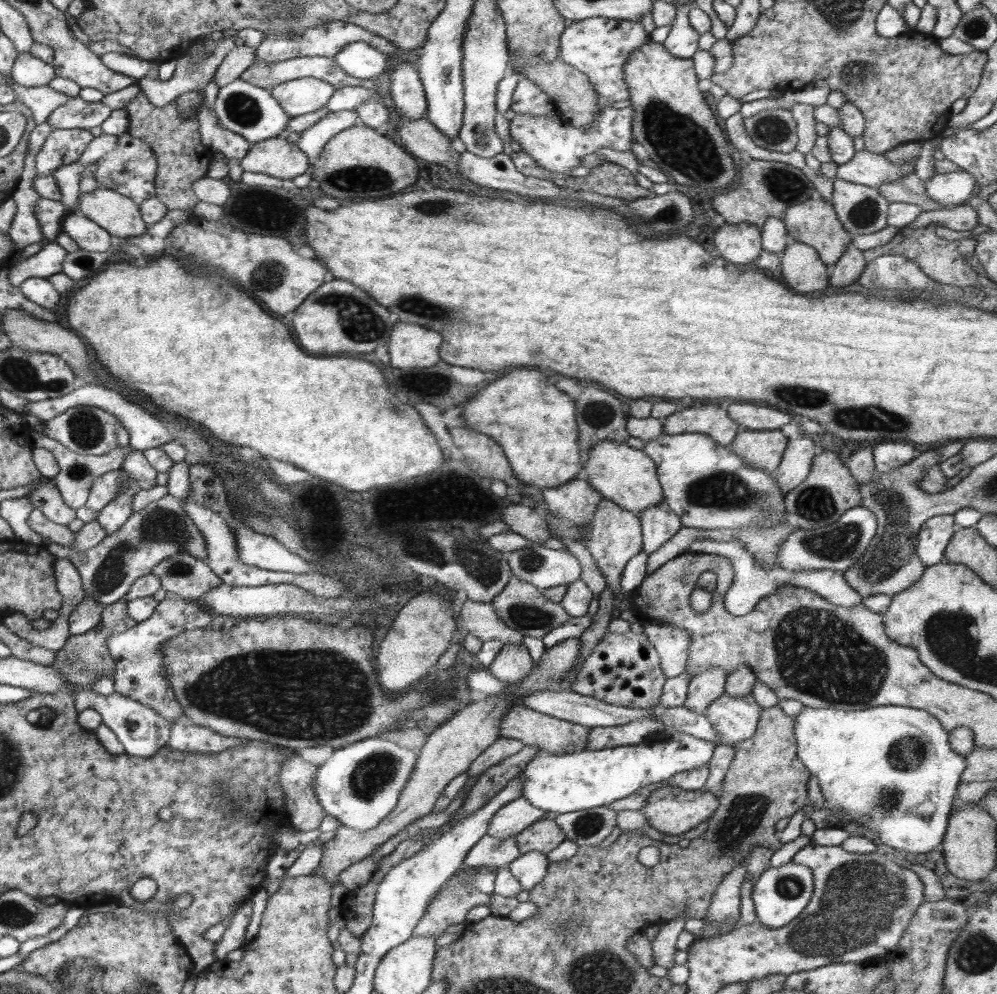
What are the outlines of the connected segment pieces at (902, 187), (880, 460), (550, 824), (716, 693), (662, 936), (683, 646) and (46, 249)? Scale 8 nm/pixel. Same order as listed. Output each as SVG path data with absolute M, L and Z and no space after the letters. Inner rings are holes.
M912 171L894 179L894 181L886 181L886 183L877 187L877 190L882 198L886 198L889 203L915 204L922 207L924 211L942 208L928 196L928 192L924 188L924 181Z
M880 442L873 448L875 470L892 472L904 464L910 464L910 460L918 454L919 451L909 443Z
M541 819L534 822L534 824L530 824L528 828L521 830L515 836L515 839L520 854L536 850L548 855L566 838L554 819Z
M708 668L690 679L683 706L694 714L706 714L708 705L725 692L726 674L722 668Z
M674 918L660 923L656 938L651 941L654 964L671 969L674 965L674 956L677 951L677 940L680 932L684 931L686 918Z
M658 620L646 621L645 624L643 633L657 650L663 673L667 678L680 676L688 663L688 632L676 626L660 624Z
M48 244L40 249L38 254L26 258L23 263L9 268L10 285L20 287L28 278L41 277L46 279L52 274L62 273L67 250L60 244Z

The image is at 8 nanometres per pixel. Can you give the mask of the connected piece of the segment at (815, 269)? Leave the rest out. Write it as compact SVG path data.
M790 241L780 254L782 282L798 292L824 292L829 285L828 267L816 249L798 241Z

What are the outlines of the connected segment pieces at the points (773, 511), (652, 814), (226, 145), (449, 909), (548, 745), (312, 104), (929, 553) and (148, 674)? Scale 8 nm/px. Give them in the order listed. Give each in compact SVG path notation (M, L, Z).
M662 433L656 440L646 441L643 451L656 463L656 472L666 504L679 516L684 527L703 529L758 528L770 530L787 520L784 491L778 487L774 476L764 469L748 465L730 446L722 445L710 435L700 433Z
M660 786L650 792L643 807L647 824L668 835L682 834L713 817L719 802L714 791L705 789L688 791L676 786Z
M202 104L196 113L198 130L202 136L202 142L208 146L213 153L222 152L226 158L244 158L250 150L252 143L242 135L236 134L224 128L217 117L217 114Z
M462 863L462 866L457 870L456 878L449 879L442 888L442 891L430 901L428 908L425 910L424 915L418 922L416 928L414 928L413 936L440 936L448 926L452 924L460 924L460 922L465 922L466 914L471 908L474 908L476 905L488 905L490 906L491 895L480 892L473 886L471 882L471 877L473 875L478 875L478 872L492 872L492 875L496 875L498 872L498 867L488 867L486 865L478 865L476 867L470 867L466 863Z
M514 703L508 707L508 711L502 714L500 725L498 725L500 737L516 738L521 740L525 746L536 746L538 749L548 752L553 756L562 756L572 752L587 750L590 728L582 724L560 720L555 716L536 712L520 703Z
M316 77L281 82L269 90L289 117L300 116L326 107L334 93L332 83Z
M953 514L933 516L922 523L916 553L924 566L944 562L945 549L957 527Z
M186 599L162 600L157 603L154 612L148 620L136 623L136 626L126 632L114 634L108 638L108 649L114 659L115 692L126 698L135 700L144 706L150 706L156 714L166 718L171 724L175 721L185 721L184 707L178 703L174 695L174 687L166 679L166 669L162 667L162 646L166 640L174 638L182 632L205 628L212 623L212 616L205 612L195 602Z

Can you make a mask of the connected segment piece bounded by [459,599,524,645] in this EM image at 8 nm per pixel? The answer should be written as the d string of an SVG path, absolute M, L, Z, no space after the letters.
M467 599L460 612L459 617L464 621L467 632L480 640L500 640L503 645L524 642L524 635L510 628L494 612L491 603Z

